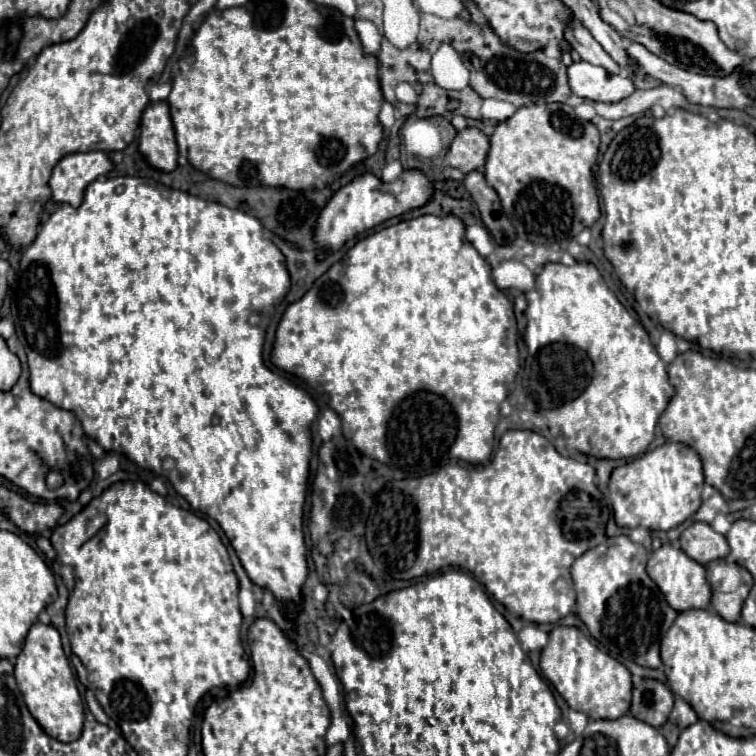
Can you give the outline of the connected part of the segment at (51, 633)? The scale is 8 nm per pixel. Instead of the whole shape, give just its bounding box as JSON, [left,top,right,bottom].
[14,621,84,743]

